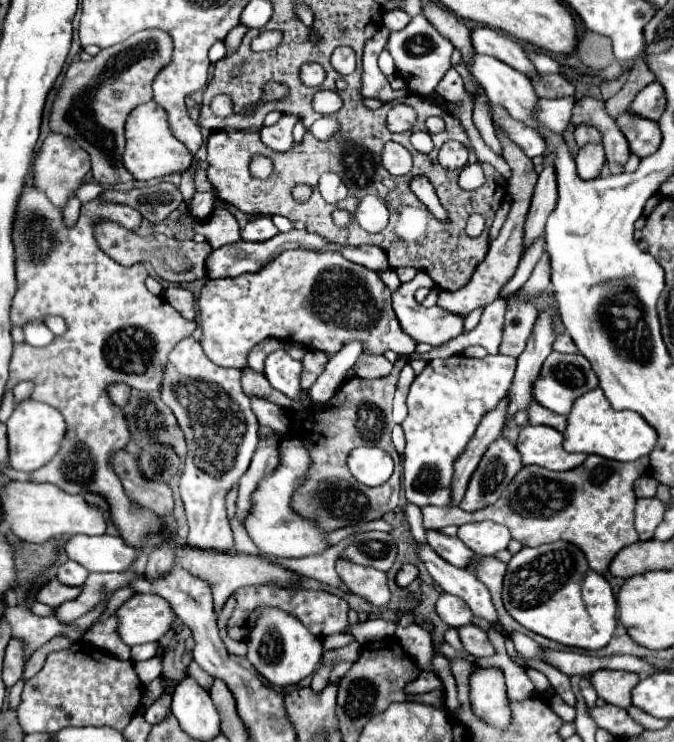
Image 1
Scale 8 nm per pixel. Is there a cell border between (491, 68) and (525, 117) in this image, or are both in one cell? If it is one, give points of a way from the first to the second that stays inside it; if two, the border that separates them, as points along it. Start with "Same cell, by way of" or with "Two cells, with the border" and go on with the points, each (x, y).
Same cell, by way of (500, 86)

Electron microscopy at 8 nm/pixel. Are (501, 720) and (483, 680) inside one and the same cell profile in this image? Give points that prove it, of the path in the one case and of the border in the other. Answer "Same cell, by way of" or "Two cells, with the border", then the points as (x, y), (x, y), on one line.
Same cell, by way of (482, 700)

